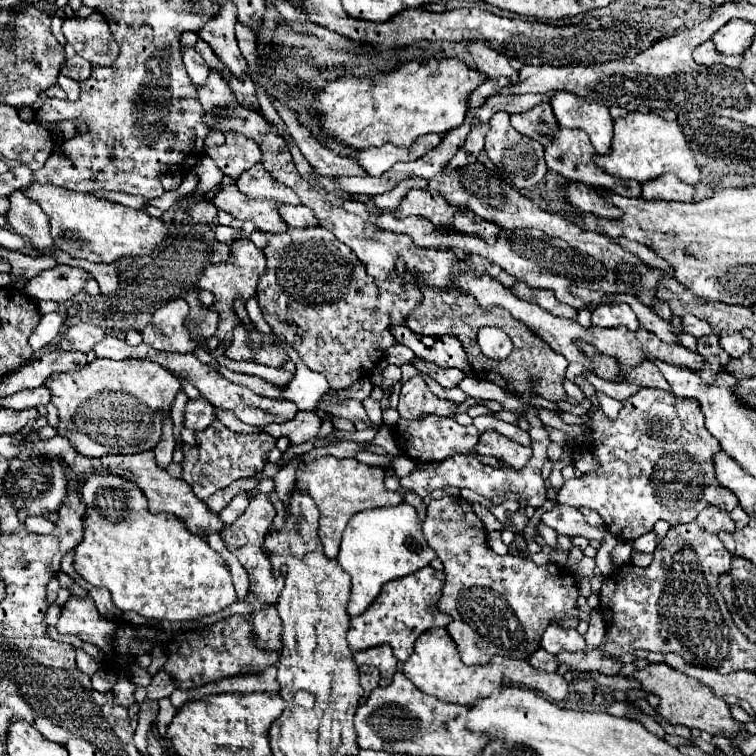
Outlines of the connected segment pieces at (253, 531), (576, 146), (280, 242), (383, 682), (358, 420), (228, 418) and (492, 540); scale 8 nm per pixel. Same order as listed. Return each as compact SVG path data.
M258 493L250 499L250 505L248 509L232 523L232 525L226 525L220 535L228 547L228 551L232 551L238 561L242 563L242 567L246 569L248 577L250 577L250 589L248 589L248 595L236 603L232 603L230 607L216 614L204 616L198 619L196 622L203 625L213 624L221 619L230 617L232 615L250 615L250 613L256 613L256 611L262 611L270 605L276 605L278 603L278 595L282 591L282 587L285 585L285 576L287 569L282 567L282 573L276 573L270 565L270 559L266 557L266 553L262 551L262 543L264 543L264 537L268 533L268 529L272 527L272 519L276 517L276 509L274 505L268 501L268 497L264 493Z
M542 125L544 133L552 135L552 143L546 147L546 163L548 163L548 169L564 175L568 181L580 181L584 185L590 185L590 187L602 187L602 189L612 189L614 193L618 195L626 195L626 197L640 197L642 193L642 185L638 181L626 181L626 179L618 179L606 171L602 171L596 163L594 163L594 155L596 155L596 149L592 147L590 143L590 137L588 133L584 131L578 131L578 129L562 129L562 127L556 127L556 129L550 129L548 125Z
M290 227L282 235L268 233L264 255L268 267L258 281L258 305L266 323L274 335L298 351L312 371L328 377L328 385L334 391L370 377L386 351L396 345L390 327L404 325L410 309L414 309L422 297L404 261L398 263L404 291L382 291L374 279L366 275L354 251L322 227Z
M380 645L380 647L372 647L360 653L354 653L354 661L358 665L374 665L380 669L380 687L386 687L392 683L394 673L398 671L398 659L394 657L392 649L388 645Z
M348 399L348 401L320 401L320 409L322 411L328 411L336 417L344 417L344 419L350 419L358 431L362 429L368 429L368 427L374 427L374 423L368 419L364 407L360 401L354 401L354 399Z
M218 410L216 412L217 419L220 420L226 427L239 433L255 433L261 432L261 428L250 426L240 421L234 413L230 411Z
M492 531L488 533L488 543L490 543L490 549L498 555L506 555L508 553L508 547L502 545L502 539L500 539L500 531Z

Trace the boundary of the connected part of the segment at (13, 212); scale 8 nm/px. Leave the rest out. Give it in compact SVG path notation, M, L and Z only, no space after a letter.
M16 191L8 199L10 209L6 213L6 221L12 227L12 231L28 237L38 253L42 253L48 247L54 247L50 237L50 223L48 217L44 217L42 207L36 201L28 199L22 191Z

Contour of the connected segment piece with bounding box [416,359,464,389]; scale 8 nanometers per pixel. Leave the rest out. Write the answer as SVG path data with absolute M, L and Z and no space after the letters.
M416 361L416 369L418 371L424 371L428 373L436 383L440 383L444 389L452 389L456 387L462 379L464 379L464 373L460 369L438 369L438 365L426 365L424 361Z

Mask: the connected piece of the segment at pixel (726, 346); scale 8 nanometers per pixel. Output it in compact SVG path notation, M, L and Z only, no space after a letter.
M740 331L734 333L722 333L720 335L720 347L732 357L738 359L740 355L744 355L750 349L750 341L746 337L742 337Z

